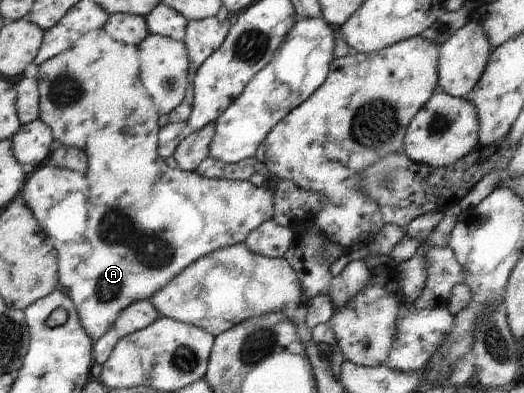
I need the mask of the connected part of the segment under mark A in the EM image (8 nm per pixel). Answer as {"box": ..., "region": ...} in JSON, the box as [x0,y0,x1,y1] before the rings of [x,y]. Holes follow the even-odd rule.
{"box":[34,28,273,342],"region":[[[101,28],[80,37],[72,49],[44,61],[34,76],[39,92],[39,120],[52,131],[54,140],[67,147],[82,149],[88,158],[85,174],[89,184],[86,191],[88,223],[70,287],[65,291],[72,299],[80,323],[92,342],[112,329],[114,321],[128,305],[150,300],[156,291],[166,287],[200,257],[245,243],[254,229],[273,220],[272,195],[267,187],[254,187],[248,181],[208,179],[198,173],[170,169],[166,165],[166,161],[158,155],[160,113],[140,80],[140,63],[138,47],[115,41]],[[140,185],[152,185],[156,195],[136,201],[138,193],[134,195],[134,191]]]}

